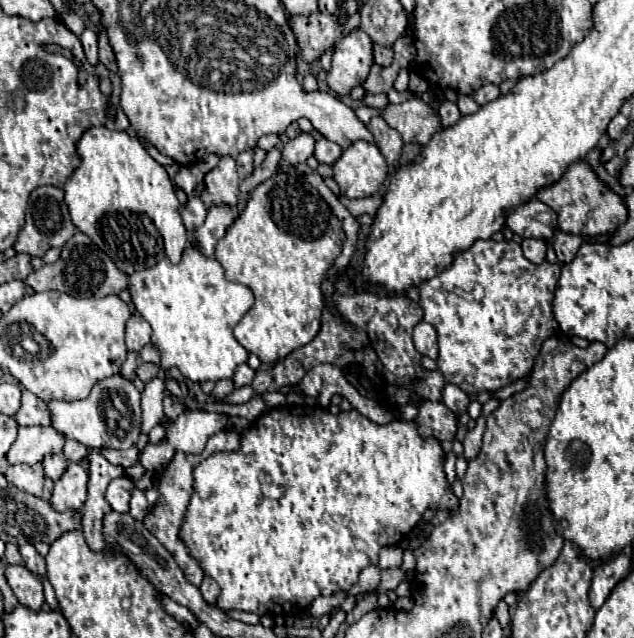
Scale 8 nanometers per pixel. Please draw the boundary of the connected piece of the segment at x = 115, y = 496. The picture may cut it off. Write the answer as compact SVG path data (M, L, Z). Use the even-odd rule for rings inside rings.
M117 477L107 485L105 499L111 505L113 511L127 513L129 511L129 495L131 495L133 483L127 477Z

